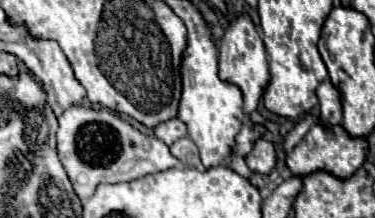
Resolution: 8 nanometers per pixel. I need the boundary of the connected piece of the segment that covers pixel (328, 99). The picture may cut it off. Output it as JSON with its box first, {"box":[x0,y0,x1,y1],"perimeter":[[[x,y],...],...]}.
{"box":[317,80,341,126],"perimeter":[[[323,80],[317,88],[319,98],[319,116],[325,126],[337,126],[341,124],[341,96],[337,88],[331,84],[331,80]]]}

